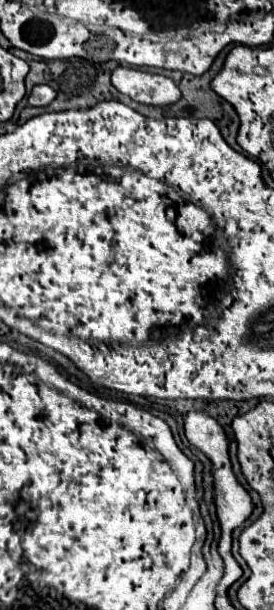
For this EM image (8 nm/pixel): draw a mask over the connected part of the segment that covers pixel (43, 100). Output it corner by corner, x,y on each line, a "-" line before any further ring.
36,85
28,97
28,105
32,107
46,107
56,97
56,91
48,85

